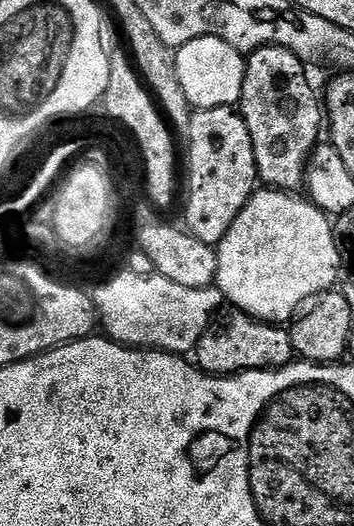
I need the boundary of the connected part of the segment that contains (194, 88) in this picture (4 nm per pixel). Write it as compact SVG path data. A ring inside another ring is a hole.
M197 37L186 43L184 47L174 52L177 81L181 81L181 89L185 89L185 97L190 101L192 108L204 111L218 107L234 108L243 98L243 86L247 76L247 60L244 52L233 49L229 41L221 41L221 37Z

